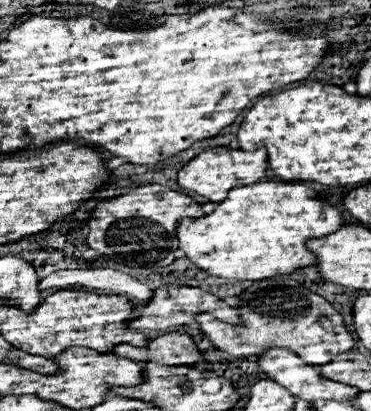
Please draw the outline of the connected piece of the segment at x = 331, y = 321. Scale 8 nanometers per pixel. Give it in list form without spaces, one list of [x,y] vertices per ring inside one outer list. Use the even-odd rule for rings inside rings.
[[[300,288],[294,294],[278,294],[278,296],[268,294],[256,300],[254,304],[242,302],[238,310],[242,324],[218,322],[210,312],[202,312],[194,316],[198,328],[206,334],[206,338],[218,350],[234,358],[258,356],[260,352],[278,346],[296,352],[306,364],[326,364],[354,346],[354,338],[346,330],[342,316],[332,308],[330,302],[326,302],[326,298],[306,288]]]

